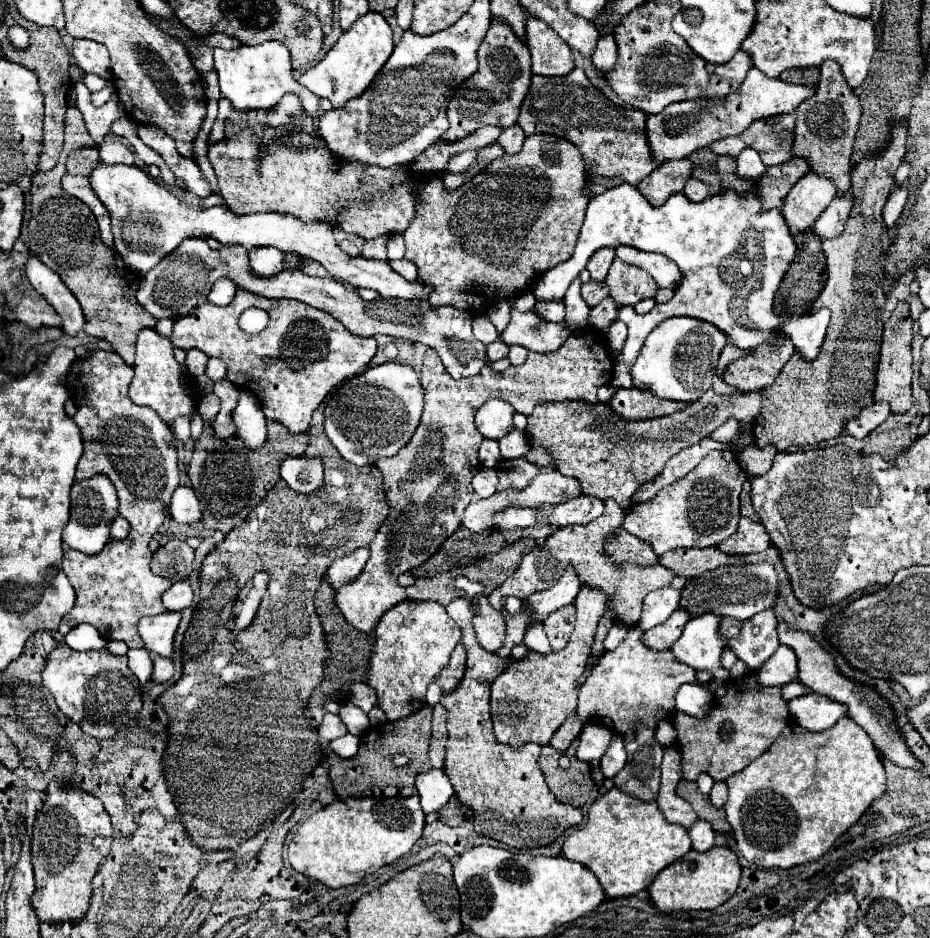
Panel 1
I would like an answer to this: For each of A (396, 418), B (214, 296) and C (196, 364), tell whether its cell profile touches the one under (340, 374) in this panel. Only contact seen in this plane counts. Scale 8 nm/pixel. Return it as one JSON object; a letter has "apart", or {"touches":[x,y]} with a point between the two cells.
{"A":{"touches":[341,382]},"B":{"touches":[223,305]},"C":{"touches":[200,351]}}

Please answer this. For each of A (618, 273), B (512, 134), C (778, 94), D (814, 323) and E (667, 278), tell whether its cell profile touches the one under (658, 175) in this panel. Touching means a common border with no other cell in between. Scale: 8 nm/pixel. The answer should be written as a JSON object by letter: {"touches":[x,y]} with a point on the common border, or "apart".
{"A":"apart","B":"apart","C":{"touches":[673,159]},"D":{"touches":[650,203]},"E":"apart"}

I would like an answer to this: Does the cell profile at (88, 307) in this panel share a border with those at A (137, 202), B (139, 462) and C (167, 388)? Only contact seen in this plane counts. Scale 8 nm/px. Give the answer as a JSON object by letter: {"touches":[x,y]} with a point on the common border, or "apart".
{"A":{"touches":[124,264]},"B":{"touches":[123,359]},"C":{"touches":[136,342]}}

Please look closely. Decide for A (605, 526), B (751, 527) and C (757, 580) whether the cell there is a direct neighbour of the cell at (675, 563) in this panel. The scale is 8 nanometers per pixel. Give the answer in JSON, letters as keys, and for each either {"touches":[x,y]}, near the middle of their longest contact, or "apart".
{"A":{"touches":[667,568]},"B":{"touches":[728,554]},"C":{"touches":[714,568]}}

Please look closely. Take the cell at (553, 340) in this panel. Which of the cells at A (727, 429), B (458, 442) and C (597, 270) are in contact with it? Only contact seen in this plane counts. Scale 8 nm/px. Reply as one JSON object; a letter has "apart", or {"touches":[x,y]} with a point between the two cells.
{"A":"apart","B":{"touches":[554,350]},"C":"apart"}

